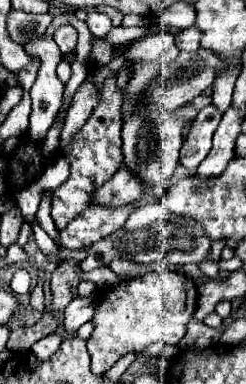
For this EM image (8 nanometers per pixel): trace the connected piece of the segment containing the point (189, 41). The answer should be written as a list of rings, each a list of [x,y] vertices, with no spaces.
[[[191,26],[187,30],[181,30],[177,36],[175,36],[175,44],[179,50],[185,50],[185,52],[195,52],[199,50],[201,46],[201,30],[197,26]]]

